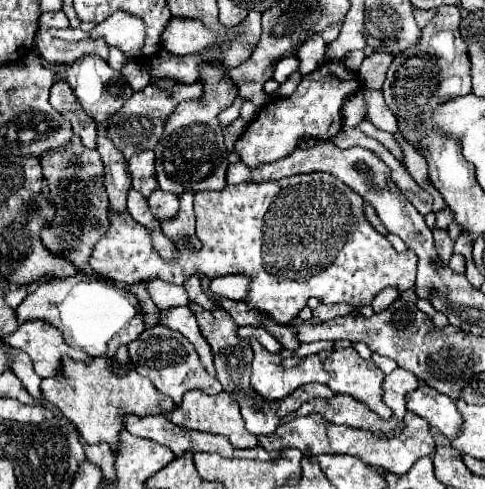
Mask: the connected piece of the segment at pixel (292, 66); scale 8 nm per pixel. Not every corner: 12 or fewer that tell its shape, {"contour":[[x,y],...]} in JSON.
{"contour":[[294,55],[276,63],[272,79],[282,85],[294,71],[298,59]]}

